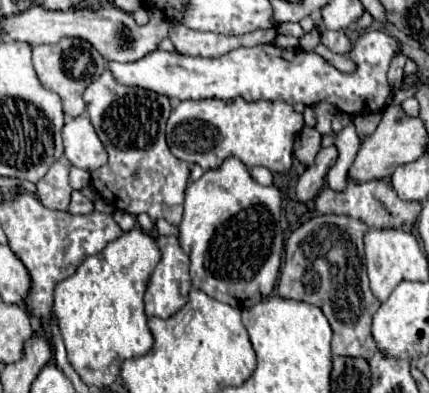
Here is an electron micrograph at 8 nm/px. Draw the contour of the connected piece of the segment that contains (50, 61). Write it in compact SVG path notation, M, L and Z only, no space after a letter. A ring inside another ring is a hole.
M62 39L54 45L36 45L32 49L32 63L38 73L40 83L46 89L52 89L54 93L60 95L62 105L64 105L64 113L68 117L78 117L84 113L86 103L82 99L82 93L106 69L106 61L102 59L102 55L88 41L82 41L82 39ZM70 51L78 53L76 59L68 59Z

